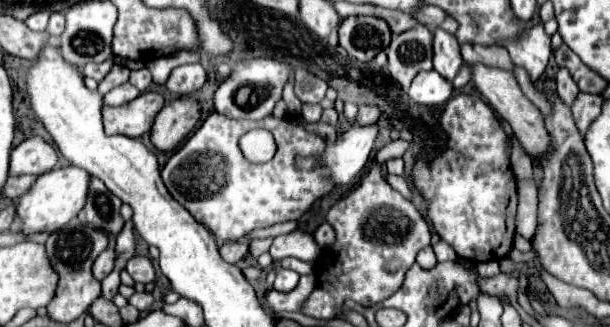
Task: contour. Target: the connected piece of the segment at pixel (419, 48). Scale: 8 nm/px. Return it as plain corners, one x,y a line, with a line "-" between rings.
417,24
417,28
397,34
387,48
387,58
391,78
407,90
417,72
433,68
433,32
427,26

